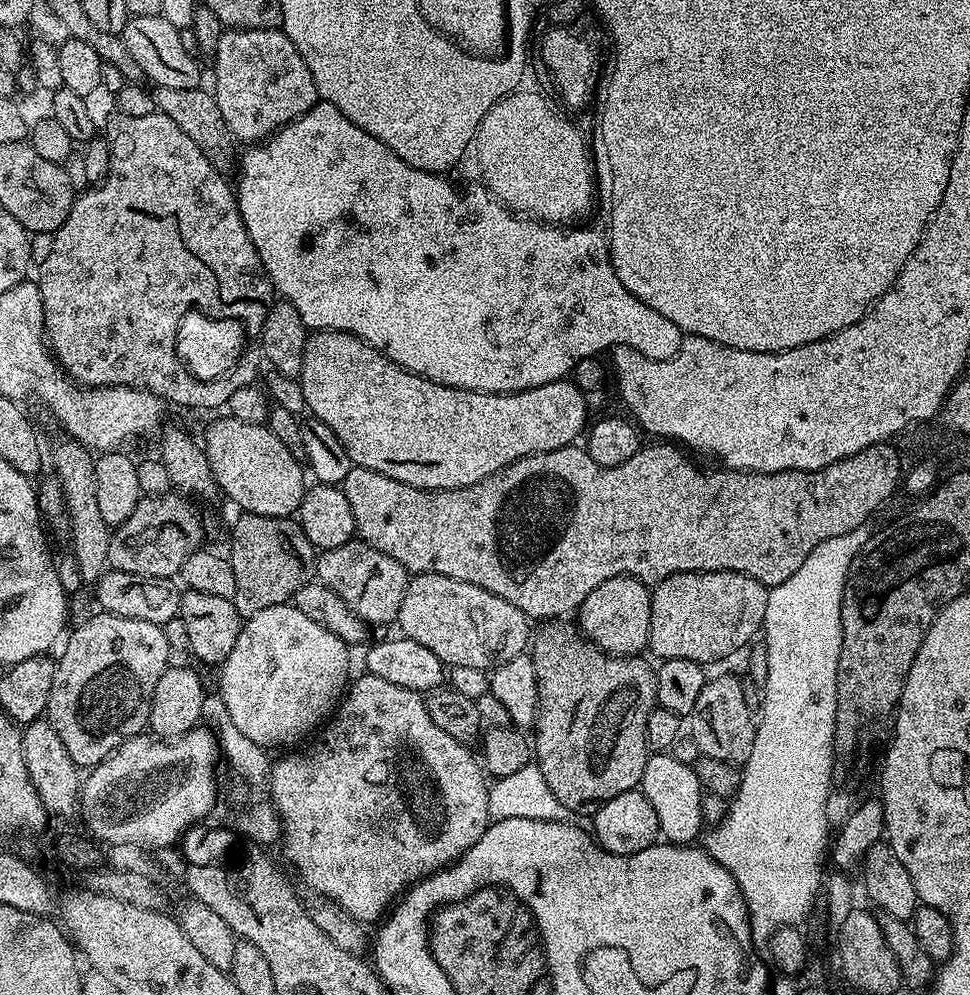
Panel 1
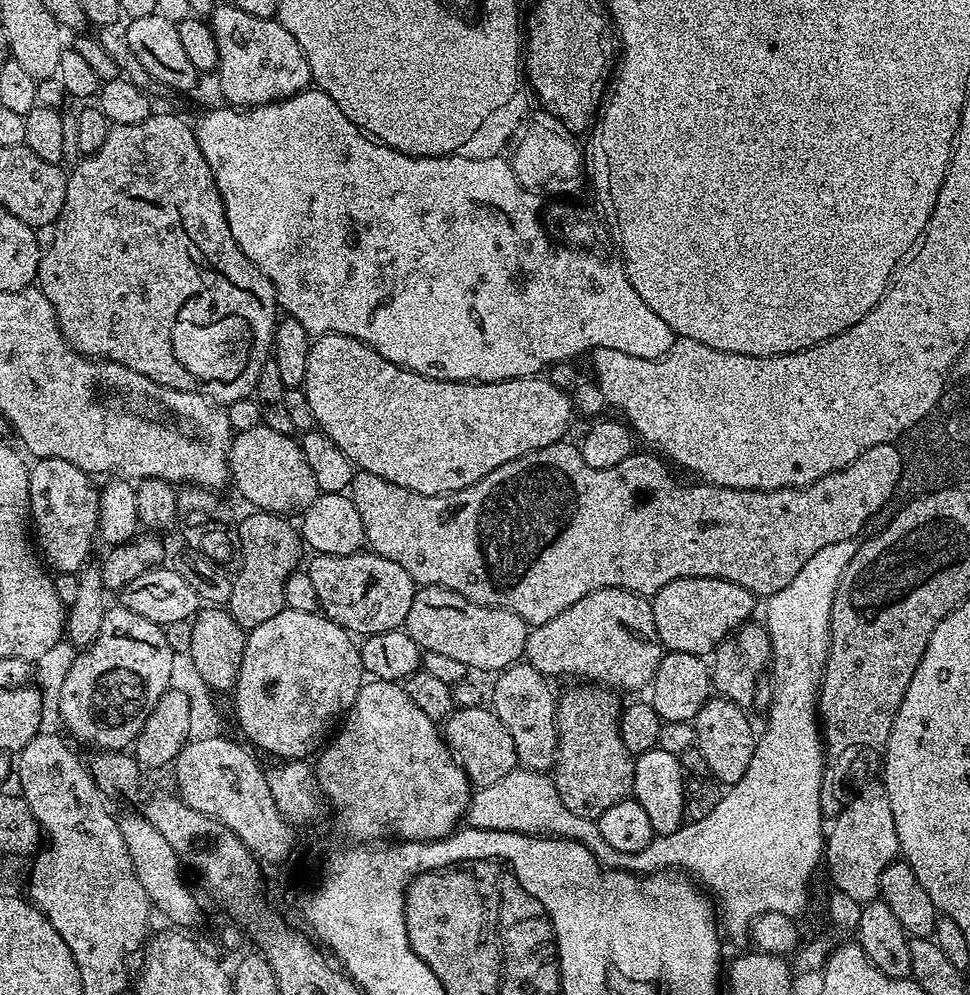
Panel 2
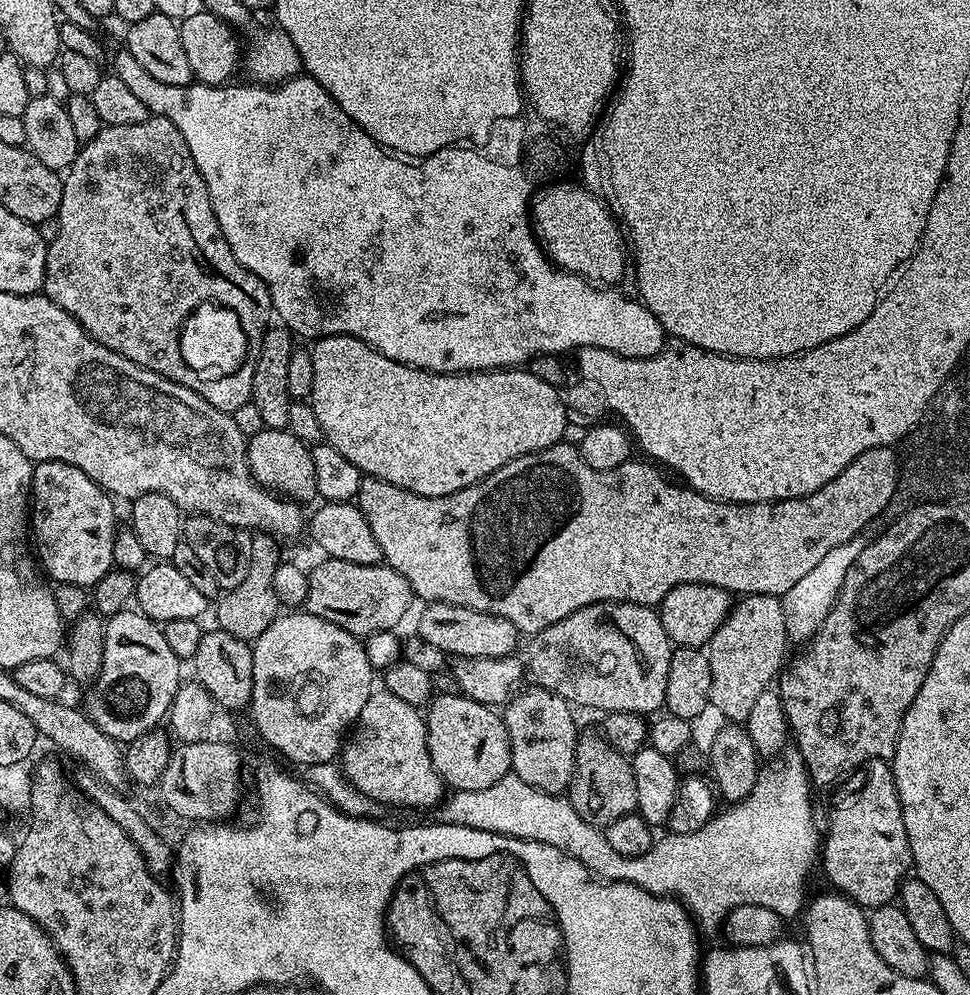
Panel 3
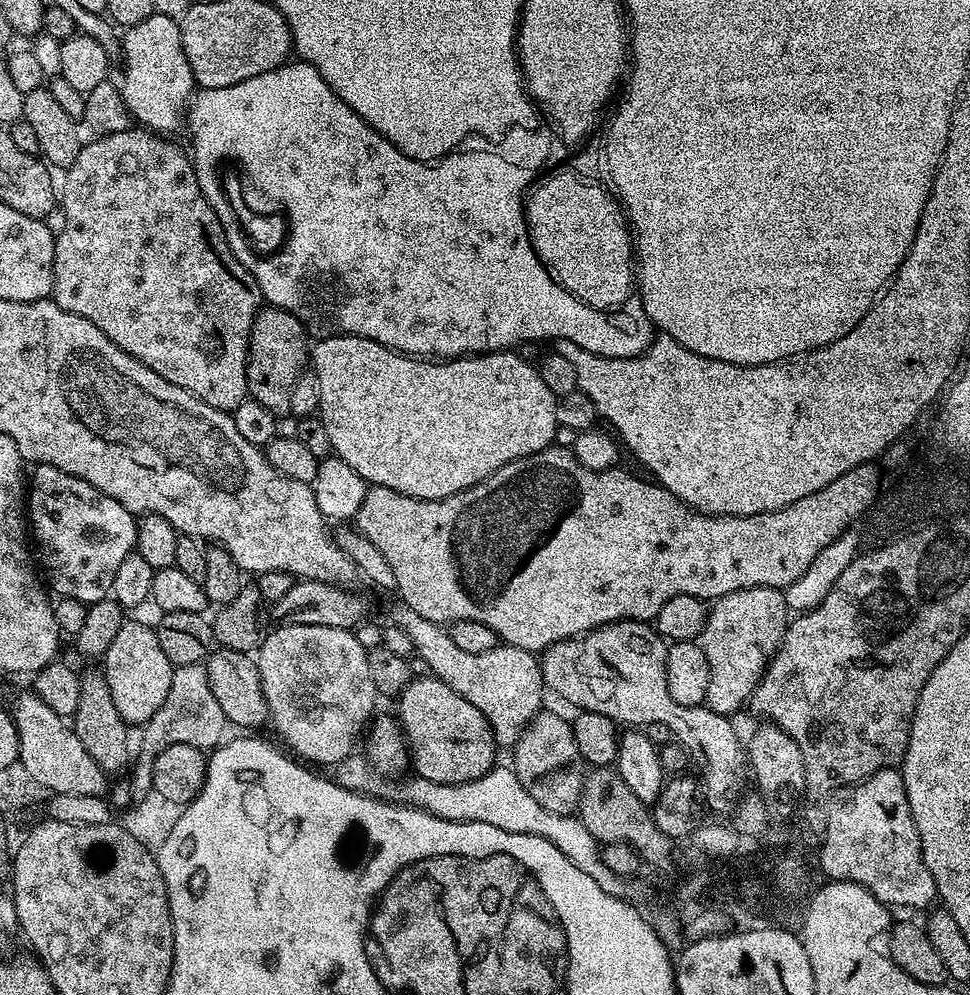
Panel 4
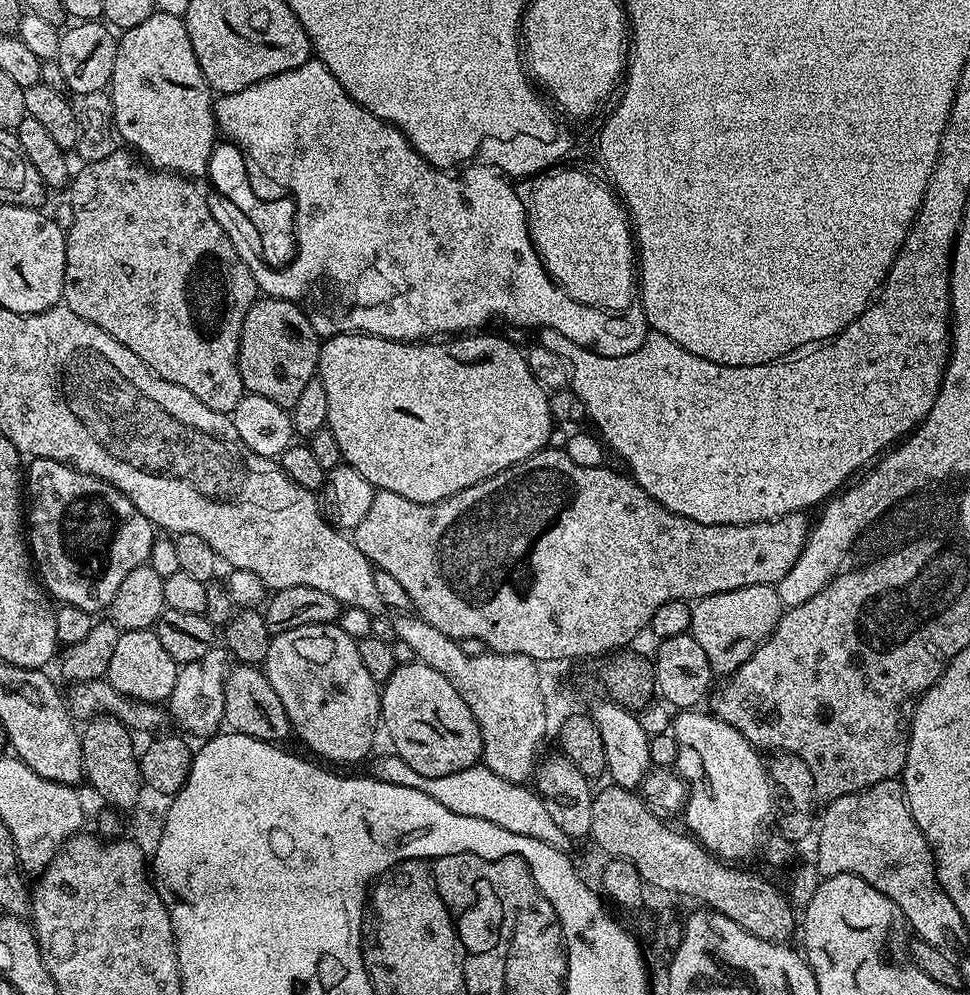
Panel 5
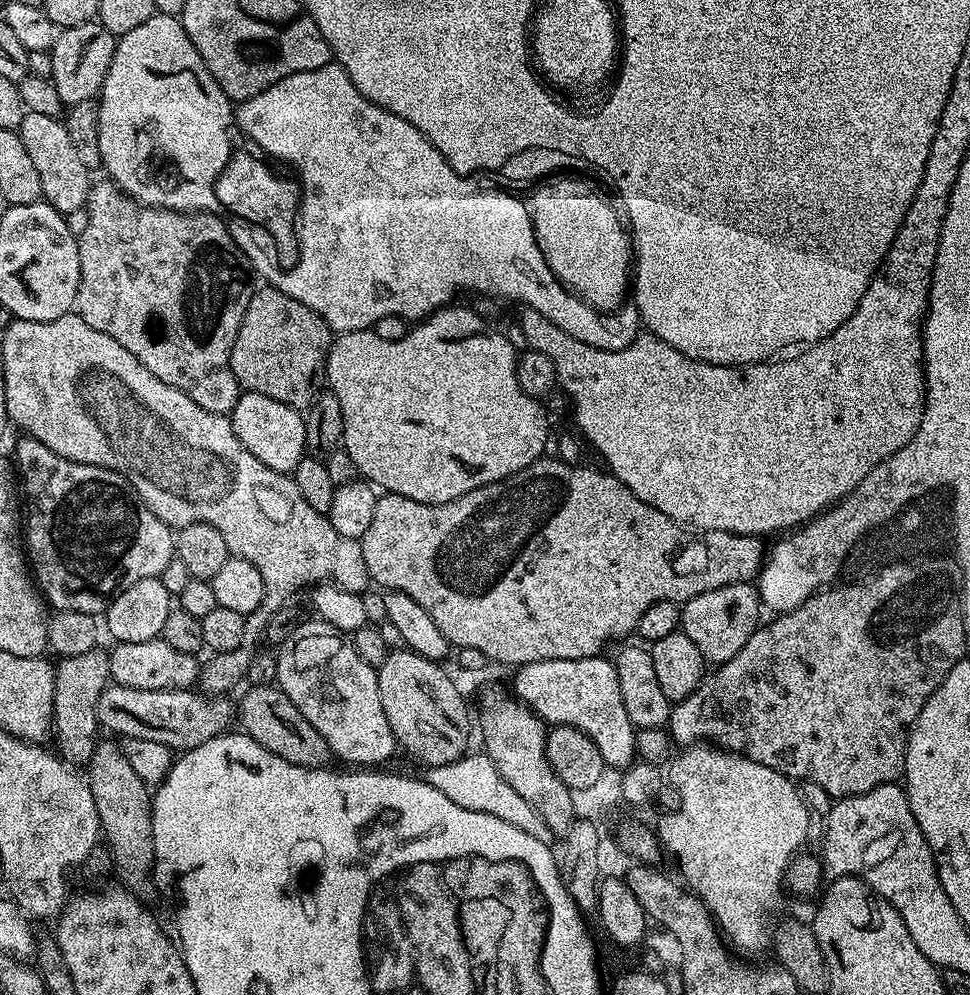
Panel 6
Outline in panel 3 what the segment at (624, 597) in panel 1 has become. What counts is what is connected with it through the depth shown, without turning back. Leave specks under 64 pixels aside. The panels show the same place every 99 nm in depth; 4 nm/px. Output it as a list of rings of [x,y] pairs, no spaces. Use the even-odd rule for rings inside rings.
[[[603,600],[601,604],[591,604],[585,608],[579,608],[574,614],[554,622],[554,626],[546,626],[546,630],[537,632],[535,636],[527,641],[528,660],[526,659],[526,668],[533,676],[535,683],[539,687],[550,690],[554,694],[561,696],[563,700],[568,701],[569,705],[577,706],[581,704],[584,708],[597,708],[600,714],[609,712],[637,712],[639,716],[647,717],[648,712],[659,713],[664,708],[664,699],[666,698],[666,674],[670,670],[670,658],[674,651],[674,645],[668,639],[666,630],[660,621],[659,611],[655,607],[646,604],[632,604],[628,600]]]

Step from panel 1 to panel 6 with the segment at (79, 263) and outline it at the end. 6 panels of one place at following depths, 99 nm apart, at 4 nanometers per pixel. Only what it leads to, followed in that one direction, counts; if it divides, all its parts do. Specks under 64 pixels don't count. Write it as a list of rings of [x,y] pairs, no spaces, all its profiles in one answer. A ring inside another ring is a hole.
[[[93,183],[88,190],[88,225],[79,236],[78,262],[80,263],[80,281],[78,282],[78,294],[76,295],[75,311],[86,322],[86,326],[94,326],[94,330],[102,330],[102,334],[110,334],[118,346],[130,350],[154,378],[162,378],[166,386],[174,386],[186,394],[186,398],[194,398],[202,410],[210,410],[221,414],[231,413],[232,407],[238,402],[242,391],[240,383],[234,378],[230,366],[230,354],[234,346],[234,338],[238,338],[238,326],[242,326],[242,318],[246,314],[246,306],[250,306],[250,298],[256,293],[257,285],[252,284],[252,272],[254,276],[254,264],[248,261],[248,256],[236,245],[234,237],[228,233],[228,228],[212,212],[175,212],[173,208],[149,208],[132,199],[116,184]]]

